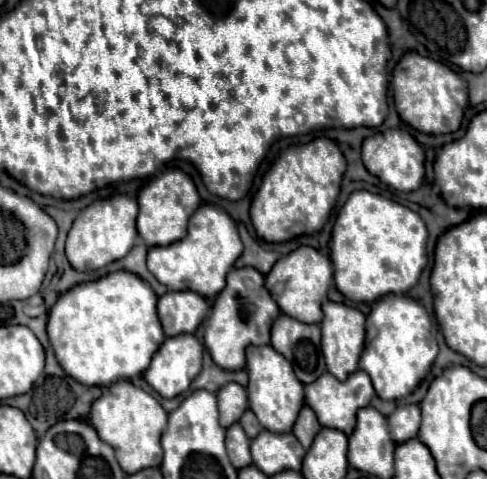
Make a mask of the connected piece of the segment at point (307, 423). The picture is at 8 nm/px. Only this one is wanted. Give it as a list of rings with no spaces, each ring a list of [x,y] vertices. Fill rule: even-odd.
[[[305,404],[299,412],[295,426],[293,426],[297,440],[303,444],[303,448],[309,448],[319,430],[321,430],[321,424],[315,420],[315,412],[311,412],[311,408]]]

